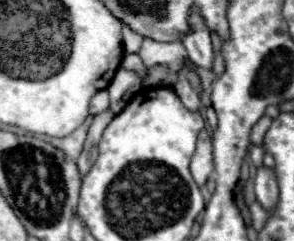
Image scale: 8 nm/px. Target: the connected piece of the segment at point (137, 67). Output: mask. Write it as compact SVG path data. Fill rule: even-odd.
M125 54L123 56L123 62L121 62L121 68L131 70L131 72L139 74L141 78L145 78L145 74L147 74L147 68L143 66L143 60L137 54Z

